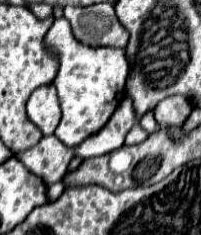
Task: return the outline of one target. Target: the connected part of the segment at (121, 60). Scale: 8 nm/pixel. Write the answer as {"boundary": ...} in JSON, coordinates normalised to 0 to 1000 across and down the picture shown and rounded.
{"boundary":[[[294,77],[264,94],[224,153],[224,204],[244,204],[244,221],[274,230],[294,255],[294,298],[264,340],[264,366],[284,374],[313,494],[274,553],[274,579],[294,596],[323,596],[333,621],[383,621],[393,596],[423,596],[532,528],[532,511],[622,409],[612,383],[642,315],[622,213],[443,204],[423,187],[393,187],[353,145],[333,77]]]}

